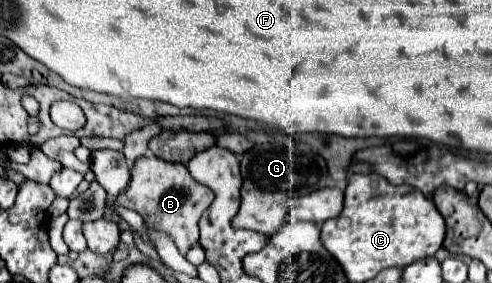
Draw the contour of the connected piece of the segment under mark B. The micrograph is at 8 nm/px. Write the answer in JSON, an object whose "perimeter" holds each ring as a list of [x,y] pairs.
{"perimeter":[[[137,158],[131,170],[131,182],[123,194],[117,196],[115,204],[131,208],[143,216],[149,228],[165,232],[181,254],[187,254],[199,242],[199,218],[211,206],[213,192],[197,184],[183,164],[163,162],[159,158]]]}

